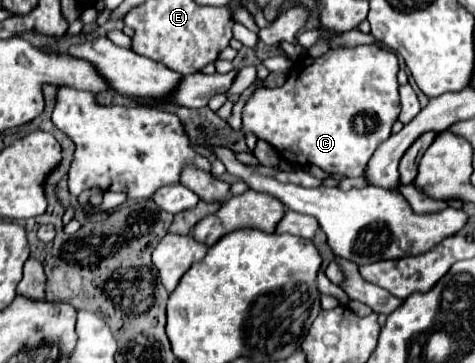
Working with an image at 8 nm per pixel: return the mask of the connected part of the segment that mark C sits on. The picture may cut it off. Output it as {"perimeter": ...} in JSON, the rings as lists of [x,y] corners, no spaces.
{"perimeter":[[[377,44],[357,46],[357,48],[333,48],[319,58],[303,58],[293,64],[289,76],[283,86],[299,86],[299,88],[259,88],[243,108],[243,124],[239,130],[217,128],[217,138],[223,138],[225,144],[233,144],[245,138],[249,132],[257,136],[257,140],[265,140],[271,144],[285,162],[293,166],[309,166],[315,164],[321,170],[329,170],[337,176],[359,178],[377,150],[381,142],[391,136],[391,126],[399,116],[399,84],[397,84],[399,62],[397,54],[385,50]]]}

